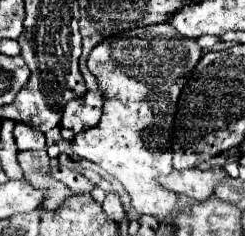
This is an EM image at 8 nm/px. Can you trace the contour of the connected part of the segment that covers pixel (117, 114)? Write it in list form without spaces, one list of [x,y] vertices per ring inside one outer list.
[[[166,23],[112,35],[88,55],[88,69],[98,79],[100,89],[104,89],[106,105],[96,127],[74,135],[72,151],[114,175],[128,191],[140,215],[164,219],[176,211],[178,195],[166,191],[156,177],[172,171],[174,153],[170,149],[170,133],[176,101],[200,57],[202,49],[196,41],[182,39]]]

